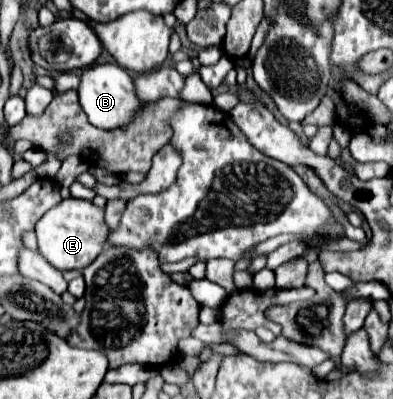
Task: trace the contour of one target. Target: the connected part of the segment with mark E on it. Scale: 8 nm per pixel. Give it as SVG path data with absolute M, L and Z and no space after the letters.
M72 197L54 205L36 223L38 251L52 267L60 271L88 267L100 255L108 233L110 231L104 223L104 211L98 209L92 201L82 201L82 199L72 199Z

